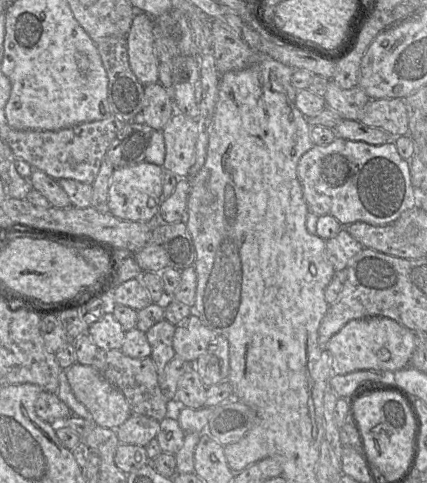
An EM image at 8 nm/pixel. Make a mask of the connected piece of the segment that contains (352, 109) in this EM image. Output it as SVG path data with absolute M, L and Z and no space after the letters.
M329 80L323 95L326 105L340 114L343 119L357 120L361 110L370 98L363 88L341 88L335 81Z

